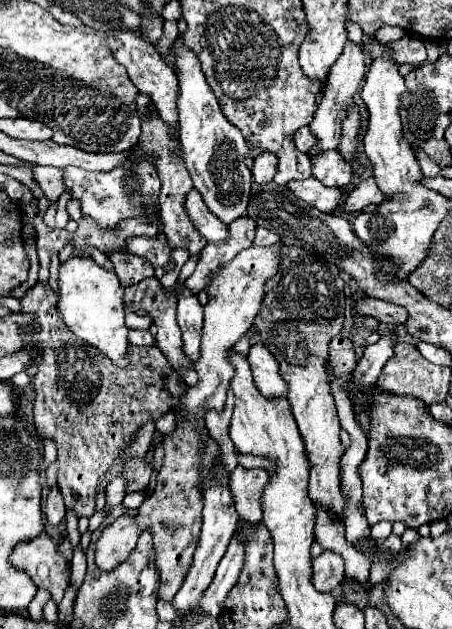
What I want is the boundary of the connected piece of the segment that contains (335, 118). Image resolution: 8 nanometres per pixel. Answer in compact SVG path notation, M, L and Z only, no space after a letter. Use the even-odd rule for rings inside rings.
M347 41L347 47L343 49L343 53L339 55L339 59L335 61L333 69L331 69L331 75L329 75L329 81L327 81L327 89L323 93L323 99L319 103L319 109L311 121L311 131L313 135L317 137L317 147L313 147L309 151L309 157L315 157L317 153L321 151L327 151L327 149L337 149L339 145L339 139L341 139L341 123L343 123L343 117L345 117L345 105L353 99L361 79L365 77L365 55L363 55L363 49L361 45L353 43L353 41Z

